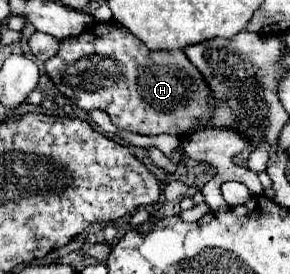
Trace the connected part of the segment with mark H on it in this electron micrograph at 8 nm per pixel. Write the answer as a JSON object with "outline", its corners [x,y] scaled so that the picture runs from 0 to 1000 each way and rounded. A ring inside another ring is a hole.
{"outline":[[[324,80],[283,124],[214,146],[200,197],[152,226],[152,255],[200,321],[200,336],[276,401],[297,409],[331,394],[359,401],[393,460],[503,496],[545,496],[545,489],[648,496],[648,482],[676,467],[683,431],[697,431],[697,416],[717,416],[731,401],[703,277],[641,212],[628,182],[517,190],[448,109],[434,109],[407,80],[366,80],[366,88]]]}

